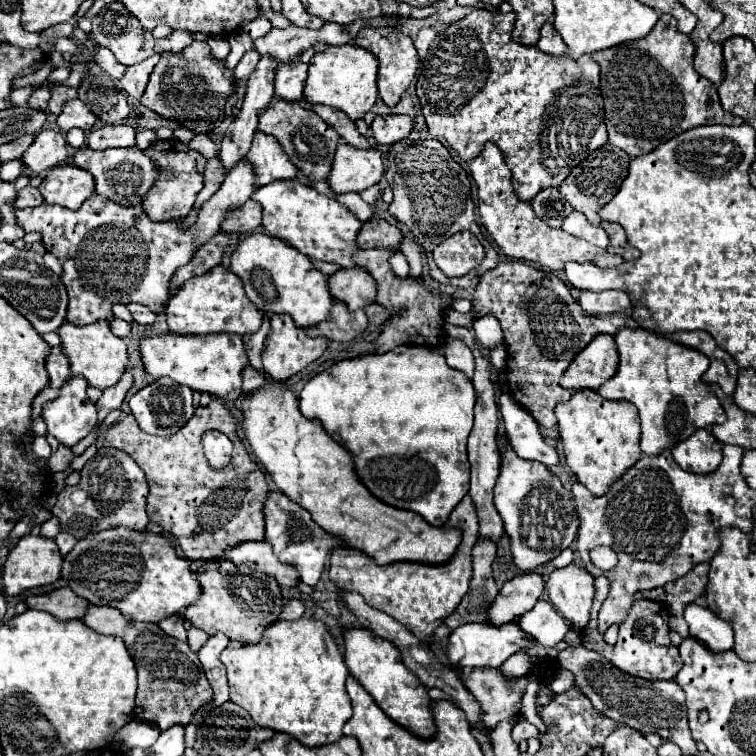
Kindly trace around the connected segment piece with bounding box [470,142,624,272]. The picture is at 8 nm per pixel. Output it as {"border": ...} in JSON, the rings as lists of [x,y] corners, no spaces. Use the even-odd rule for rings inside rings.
{"border":[[[490,142],[482,150],[478,158],[470,162],[470,174],[478,186],[478,210],[482,216],[482,224],[488,230],[488,234],[494,238],[498,248],[512,258],[520,258],[526,262],[536,262],[552,272],[562,270],[566,262],[592,262],[600,268],[612,268],[622,264],[620,254],[610,254],[608,250],[596,248],[594,244],[588,244],[586,240],[580,240],[576,236],[570,236],[564,230],[554,230],[550,228],[544,220],[540,220],[532,206],[528,202],[518,200],[518,196],[512,190],[510,184],[510,168],[504,162],[502,152]]]}

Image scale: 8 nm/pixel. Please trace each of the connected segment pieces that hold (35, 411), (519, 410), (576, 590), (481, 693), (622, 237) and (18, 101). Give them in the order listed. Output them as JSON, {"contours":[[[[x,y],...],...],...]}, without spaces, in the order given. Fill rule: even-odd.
{"contours":[[[[44,388],[44,390],[36,396],[36,400],[34,400],[34,406],[32,406],[32,416],[36,418],[36,416],[40,414],[42,404],[44,404],[44,402],[52,402],[52,400],[56,398],[56,394],[58,394],[58,390],[54,390],[54,388]]],[[[507,393],[501,394],[498,406],[505,425],[505,436],[512,450],[524,460],[538,460],[548,468],[556,466],[558,452],[544,442],[532,414]]],[[[576,564],[554,570],[546,582],[550,602],[562,612],[576,632],[582,632],[590,620],[590,608],[596,594],[594,578]]],[[[476,668],[462,684],[480,704],[484,724],[494,730],[498,722],[518,716],[528,678],[504,678],[496,668]]],[[[602,222],[600,226],[608,232],[608,238],[610,238],[612,246],[624,246],[626,244],[626,232],[622,230],[622,226],[612,224],[612,222]]],[[[30,84],[30,86],[24,86],[24,88],[16,88],[16,90],[12,90],[12,102],[16,104],[16,106],[26,106],[28,104],[28,96],[36,90],[38,86],[34,84]]]]}

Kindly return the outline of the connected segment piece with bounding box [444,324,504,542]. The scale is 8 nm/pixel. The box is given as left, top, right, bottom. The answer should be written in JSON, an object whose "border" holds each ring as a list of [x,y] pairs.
{"border":[[[444,324],[444,330],[448,334],[448,338],[460,338],[466,342],[466,346],[472,350],[474,354],[474,362],[476,362],[476,370],[472,376],[472,384],[474,384],[474,392],[476,392],[476,406],[474,406],[474,428],[470,432],[468,438],[468,460],[470,460],[470,470],[472,470],[472,480],[470,480],[470,496],[476,504],[476,512],[478,512],[478,520],[480,520],[480,538],[490,538],[494,542],[498,542],[504,534],[504,526],[502,526],[502,518],[494,508],[492,502],[492,488],[496,484],[498,472],[500,472],[500,452],[498,452],[498,444],[496,444],[496,436],[498,436],[498,406],[496,406],[496,398],[494,398],[494,386],[490,380],[492,374],[492,364],[484,358],[482,350],[476,346],[476,340],[472,338],[472,332],[466,328],[458,328],[452,324]]]}

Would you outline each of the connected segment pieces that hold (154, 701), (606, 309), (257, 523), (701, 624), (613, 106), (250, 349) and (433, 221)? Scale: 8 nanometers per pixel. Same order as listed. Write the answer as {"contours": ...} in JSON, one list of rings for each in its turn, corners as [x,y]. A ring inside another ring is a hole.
{"contours":[[[[90,606],[84,616],[84,624],[100,634],[120,636],[126,642],[126,648],[134,658],[138,670],[138,696],[134,708],[136,718],[142,718],[160,730],[172,728],[176,724],[188,726],[192,714],[212,700],[212,688],[206,680],[198,656],[186,642],[164,634],[158,624],[130,622],[122,616],[120,610],[108,606]]],[[[604,290],[604,292],[580,292],[578,304],[582,310],[588,314],[612,314],[612,312],[622,312],[630,314],[632,304],[626,292],[622,290]]],[[[212,400],[206,408],[198,406],[188,424],[170,438],[142,432],[132,414],[106,430],[106,444],[128,452],[146,474],[150,486],[146,498],[148,518],[176,538],[190,538],[184,546],[184,554],[190,560],[214,560],[224,552],[224,548],[232,548],[232,544],[264,540],[262,510],[270,486],[264,470],[250,458],[236,430],[236,418],[220,400]],[[208,430],[226,434],[234,444],[226,474],[214,470],[204,456],[202,436]]],[[[688,604],[684,618],[690,626],[690,636],[706,644],[714,652],[732,650],[732,626],[726,620],[720,620],[710,608]]],[[[662,14],[648,36],[592,54],[600,64],[600,90],[610,144],[636,158],[690,128],[706,124],[740,126],[744,122],[722,110],[714,84],[694,70],[694,54],[692,40],[678,32],[670,14]]],[[[264,316],[262,328],[260,328],[256,334],[246,334],[246,336],[242,338],[242,340],[244,340],[244,346],[246,346],[246,352],[248,352],[248,358],[250,358],[250,366],[256,368],[258,372],[264,372],[262,360],[260,360],[260,352],[262,352],[264,340],[266,340],[266,336],[268,336],[268,328],[270,328],[270,320],[268,320],[268,316]]],[[[402,140],[392,144],[386,156],[386,180],[394,192],[388,212],[392,218],[408,226],[416,242],[426,252],[430,252],[442,238],[448,238],[456,232],[470,230],[476,236],[480,234],[480,226],[474,220],[470,178],[438,140]]]]}

